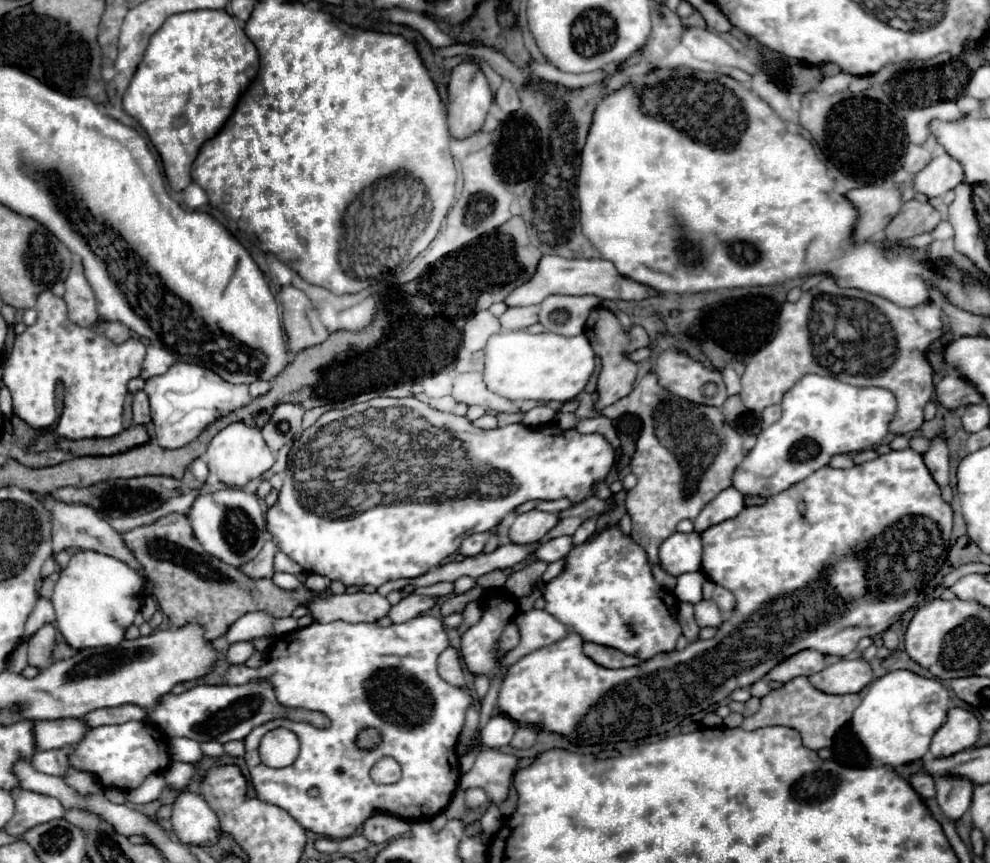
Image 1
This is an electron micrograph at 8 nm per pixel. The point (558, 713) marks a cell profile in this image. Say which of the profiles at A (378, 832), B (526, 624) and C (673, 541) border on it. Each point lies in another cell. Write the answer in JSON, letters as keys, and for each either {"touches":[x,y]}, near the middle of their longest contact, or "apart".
{"A":"apart","B":{"touches":[545,645]},"C":{"touches":[702,551]}}

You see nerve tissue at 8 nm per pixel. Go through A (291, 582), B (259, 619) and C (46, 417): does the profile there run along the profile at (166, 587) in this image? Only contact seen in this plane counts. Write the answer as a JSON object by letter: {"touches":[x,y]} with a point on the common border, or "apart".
{"A":{"touches":[284,588]},"B":{"touches":[250,612]},"C":"apart"}

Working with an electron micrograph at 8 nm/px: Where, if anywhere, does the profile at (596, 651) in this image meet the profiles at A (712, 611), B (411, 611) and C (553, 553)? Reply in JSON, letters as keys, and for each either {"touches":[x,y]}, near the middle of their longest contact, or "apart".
{"A":"apart","B":"apart","C":"apart"}

